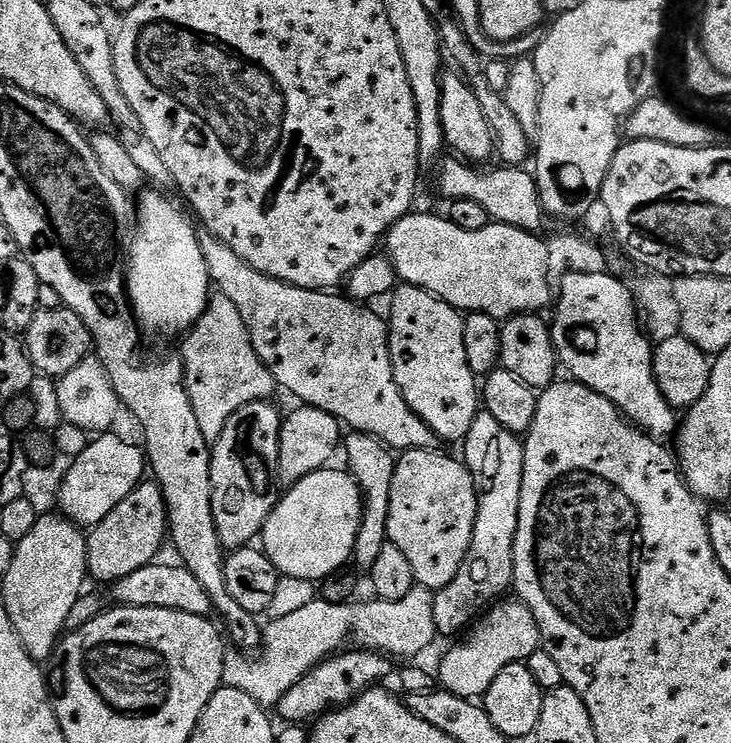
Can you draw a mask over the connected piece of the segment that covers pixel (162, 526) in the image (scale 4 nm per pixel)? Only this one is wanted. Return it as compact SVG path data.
M142 482L87 533L89 577L111 586L126 578L126 574L142 570L142 566L153 563L159 557L156 555L166 544L168 535L168 507L162 490L155 482Z

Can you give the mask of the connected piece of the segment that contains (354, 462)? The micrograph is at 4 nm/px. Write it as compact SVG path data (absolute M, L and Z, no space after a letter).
M352 432L345 435L342 440L342 452L348 455L347 471L352 473L352 477L358 482L360 492L364 496L364 513L358 530L358 538L354 542L352 551L354 564L357 569L370 570L374 566L375 560L378 559L382 546L390 543L388 539L390 486L394 478L397 457L387 444L383 444L376 436L365 432Z

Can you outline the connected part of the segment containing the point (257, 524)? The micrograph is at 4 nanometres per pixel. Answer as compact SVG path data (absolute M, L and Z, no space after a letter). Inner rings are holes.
M267 400L250 402L239 408L229 418L222 434L211 445L212 469L212 509L214 510L214 526L217 528L217 536L225 549L242 548L253 543L252 540L261 535L264 523L268 515L272 513L278 499L277 481L274 477L278 473L278 442L280 441L280 425L282 412L275 408L275 403Z

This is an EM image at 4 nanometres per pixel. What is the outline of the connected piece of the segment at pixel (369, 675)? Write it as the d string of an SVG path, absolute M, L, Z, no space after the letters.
M344 650L329 656L327 660L323 660L321 664L310 669L298 683L290 686L286 694L282 694L278 713L280 712L284 722L303 725L319 717L325 710L335 710L343 705L351 704L365 688L379 685L391 674L393 661L385 653L371 650L348 651Z

